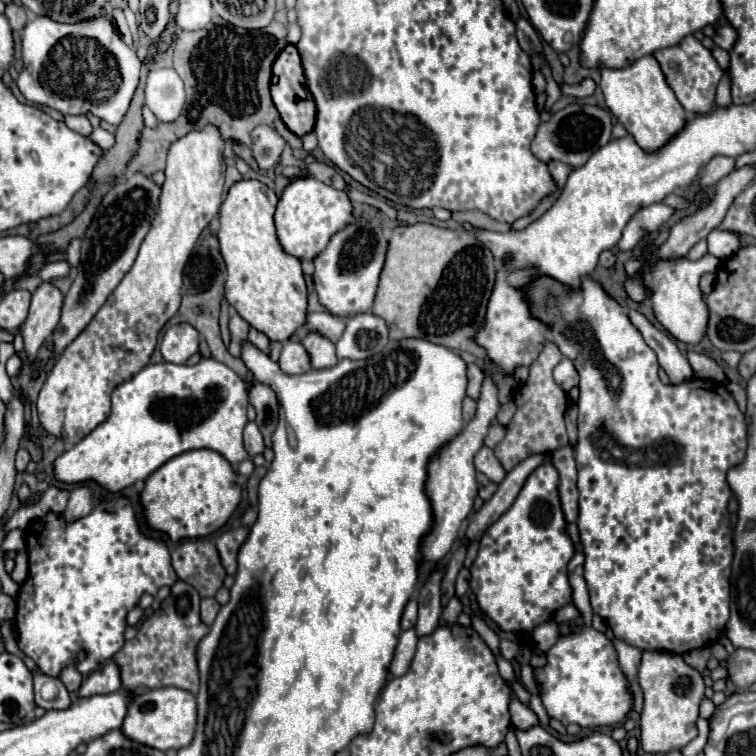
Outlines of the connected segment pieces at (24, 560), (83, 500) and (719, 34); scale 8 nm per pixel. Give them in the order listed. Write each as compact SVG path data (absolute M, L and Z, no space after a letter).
M20 551L16 557L16 567L10 573L10 577L20 585L26 579L26 575L28 575L28 555L24 551Z
M78 487L72 491L70 499L68 499L68 505L62 513L62 519L66 523L72 523L72 521L78 521L82 517L86 517L88 513L92 511L92 497L90 497L90 489L88 487Z
M720 25L720 27L716 27L716 33L714 33L714 37L712 37L712 41L718 45L718 47L722 47L722 49L732 49L732 45L734 45L734 41L736 41L736 31L730 27L730 25Z

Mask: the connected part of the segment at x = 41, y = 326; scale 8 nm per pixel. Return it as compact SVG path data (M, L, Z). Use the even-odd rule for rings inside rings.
M44 281L32 293L30 315L20 327L20 333L24 337L24 347L30 359L36 355L38 347L44 343L46 337L52 335L54 327L58 325L60 307L62 307L62 291L54 287L50 281Z

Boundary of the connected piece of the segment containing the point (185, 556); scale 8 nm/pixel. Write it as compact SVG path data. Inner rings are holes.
M206 539L178 543L172 551L172 567L178 579L190 583L202 597L214 597L226 577L216 547Z

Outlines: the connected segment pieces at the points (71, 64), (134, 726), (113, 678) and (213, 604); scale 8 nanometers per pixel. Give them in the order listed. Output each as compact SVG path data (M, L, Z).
M108 11L78 23L58 23L46 15L34 17L22 29L24 69L18 77L20 93L36 105L46 105L62 115L96 115L110 125L120 125L138 87L140 59L112 27Z
M160 687L148 689L140 695L134 695L128 703L128 713L122 723L122 733L146 747L168 751L168 749L182 749L186 747L196 729L196 697L190 691L182 691L178 687Z
M108 661L104 663L100 669L92 671L88 675L88 679L82 683L78 697L92 697L92 695L106 695L106 693L114 693L122 687L120 683L120 671L116 667L116 663Z
M202 599L202 621L206 625L214 623L218 611L220 611L220 605L218 605L216 599Z

